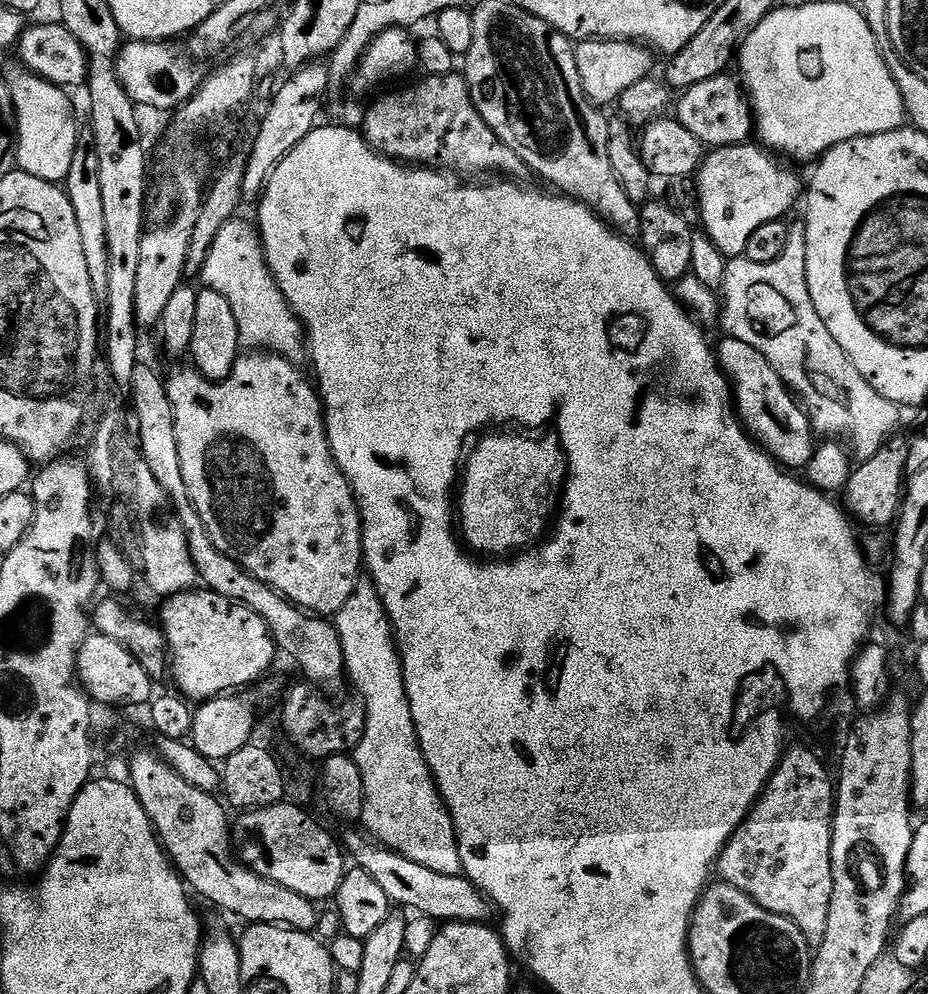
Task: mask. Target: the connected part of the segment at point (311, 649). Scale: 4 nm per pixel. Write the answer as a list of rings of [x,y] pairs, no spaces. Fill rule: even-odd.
[[[144,362],[137,363],[132,375],[130,391],[132,391],[132,408],[136,411],[136,428],[140,431],[140,436],[138,435],[139,450],[144,455],[146,466],[150,466],[150,474],[154,474],[154,478],[158,480],[158,486],[168,495],[173,508],[176,509],[176,517],[180,520],[184,531],[188,533],[188,549],[190,550],[190,558],[196,567],[199,583],[207,591],[217,592],[222,598],[236,600],[240,604],[245,604],[250,610],[254,610],[254,614],[258,614],[266,622],[266,626],[272,635],[272,641],[276,644],[277,649],[283,655],[285,652],[290,659],[296,660],[297,666],[304,671],[303,679],[307,683],[316,685],[317,688],[324,689],[325,693],[336,694],[336,691],[343,684],[346,684],[346,673],[344,671],[342,642],[338,638],[335,623],[331,619],[305,612],[304,609],[291,604],[285,596],[278,595],[270,586],[258,582],[258,578],[254,578],[250,573],[240,568],[238,562],[234,562],[226,554],[222,554],[216,549],[214,542],[208,537],[208,531],[204,528],[204,523],[198,514],[198,510],[192,505],[192,499],[186,490],[186,480],[182,478],[182,462],[178,462],[178,440],[174,434],[172,407],[168,398],[168,386],[165,377],[163,375],[160,377],[154,369],[147,368]]]

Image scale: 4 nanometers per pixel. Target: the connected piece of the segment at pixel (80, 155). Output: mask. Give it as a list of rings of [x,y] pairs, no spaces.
[[[91,131],[79,133],[74,158],[70,162],[70,174],[66,181],[66,191],[74,206],[74,215],[78,217],[78,231],[82,233],[82,251],[86,254],[86,270],[90,270],[90,282],[97,301],[108,298],[110,286],[110,258],[106,238],[106,217],[102,210],[102,178],[98,178],[98,150],[92,142]]]

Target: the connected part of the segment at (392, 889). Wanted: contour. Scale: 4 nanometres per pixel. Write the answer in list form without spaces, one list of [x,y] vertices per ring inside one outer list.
[[[363,831],[352,832],[345,840],[342,840],[343,847],[347,855],[354,859],[355,867],[366,870],[378,886],[382,886],[382,891],[386,893],[389,905],[400,908],[409,908],[412,912],[420,912],[421,917],[432,922],[477,922],[487,921],[490,905],[476,891],[472,881],[467,876],[447,876],[438,874],[438,870],[430,870],[426,866],[418,866],[418,862],[410,862],[397,852],[391,852],[388,848],[373,842]]]

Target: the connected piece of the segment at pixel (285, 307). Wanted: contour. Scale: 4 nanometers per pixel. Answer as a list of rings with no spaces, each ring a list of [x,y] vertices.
[[[233,218],[222,226],[202,273],[203,287],[218,290],[230,302],[238,322],[241,345],[248,350],[263,350],[285,358],[296,358],[306,348],[306,333],[300,319],[292,313],[282,290],[272,277],[264,257],[264,243],[255,223]]]

